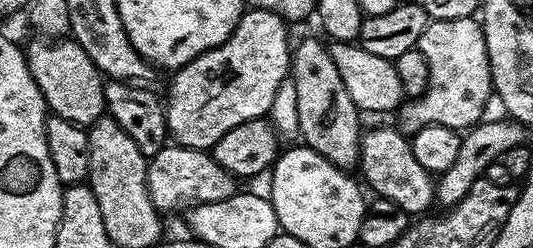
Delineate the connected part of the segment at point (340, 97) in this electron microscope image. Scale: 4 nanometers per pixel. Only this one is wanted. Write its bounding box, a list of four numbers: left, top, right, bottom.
[289,38,361,169]

